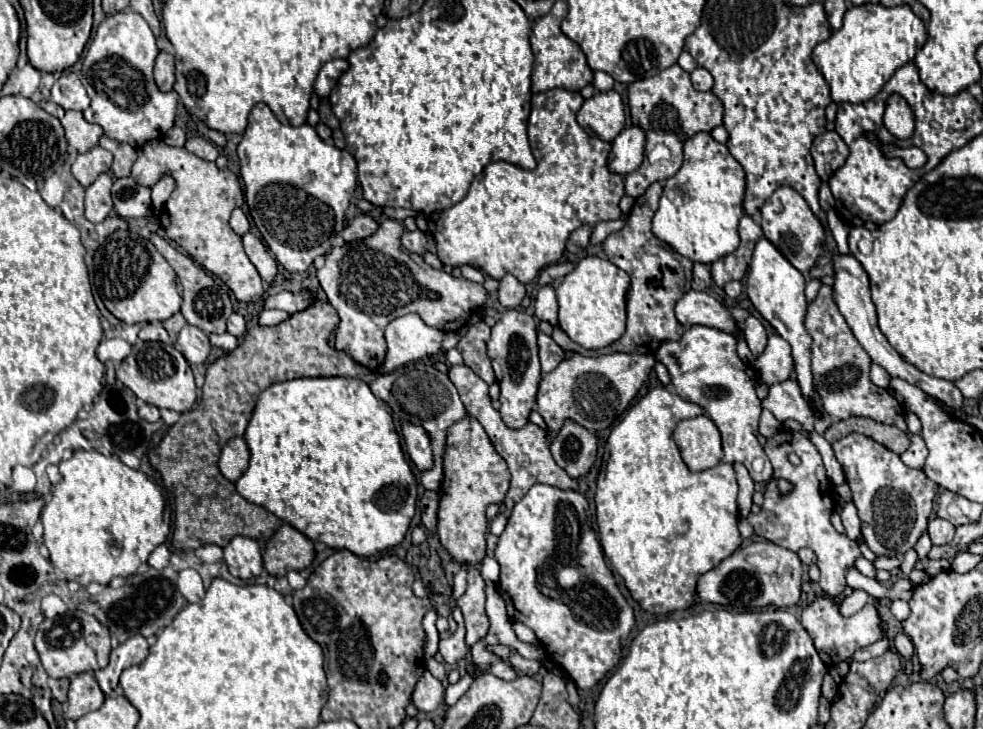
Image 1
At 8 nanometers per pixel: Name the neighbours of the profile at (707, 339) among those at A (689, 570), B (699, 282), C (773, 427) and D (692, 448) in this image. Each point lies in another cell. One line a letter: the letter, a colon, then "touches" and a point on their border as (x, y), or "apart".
A: touches (688, 400)
B: apart
C: touches (758, 420)
D: touches (719, 434)

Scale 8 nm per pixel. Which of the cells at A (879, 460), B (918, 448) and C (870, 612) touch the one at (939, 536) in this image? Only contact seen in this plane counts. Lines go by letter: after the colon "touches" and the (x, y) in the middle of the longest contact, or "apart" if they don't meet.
A: touches (928, 522)
B: apart
C: apart

